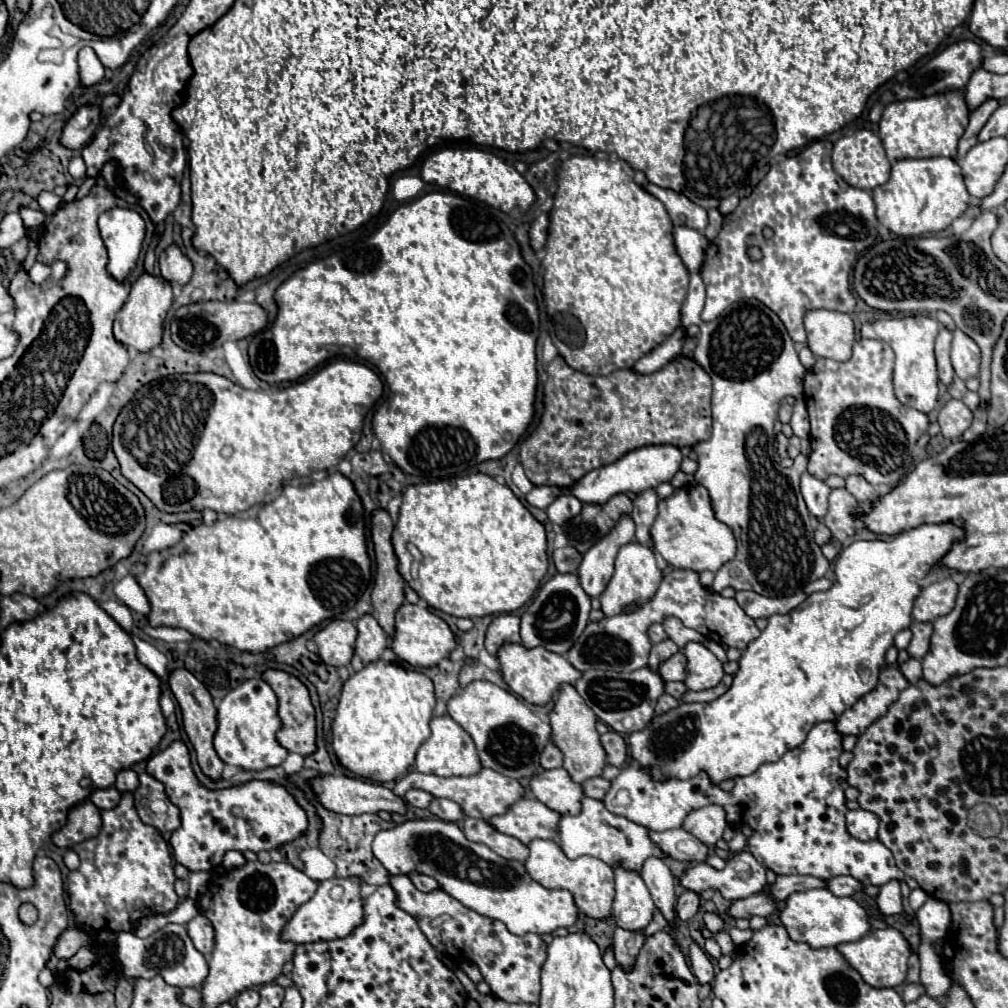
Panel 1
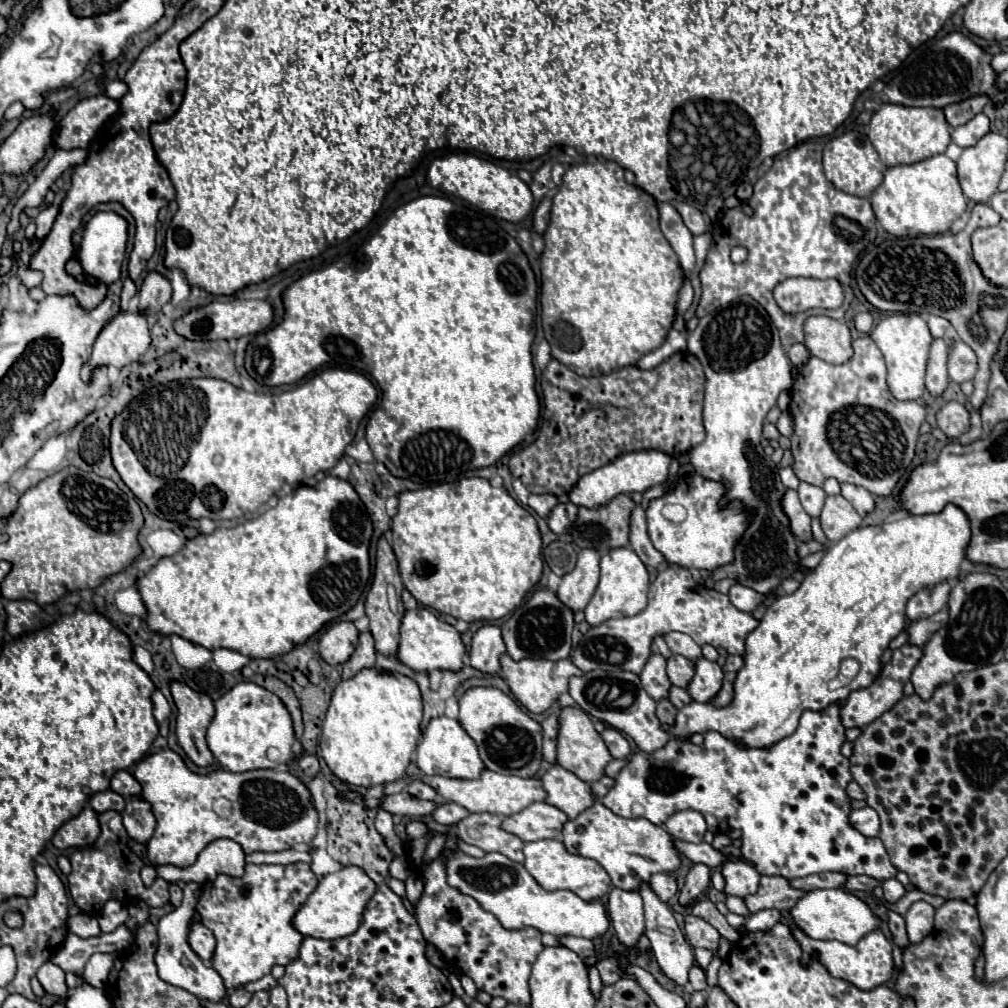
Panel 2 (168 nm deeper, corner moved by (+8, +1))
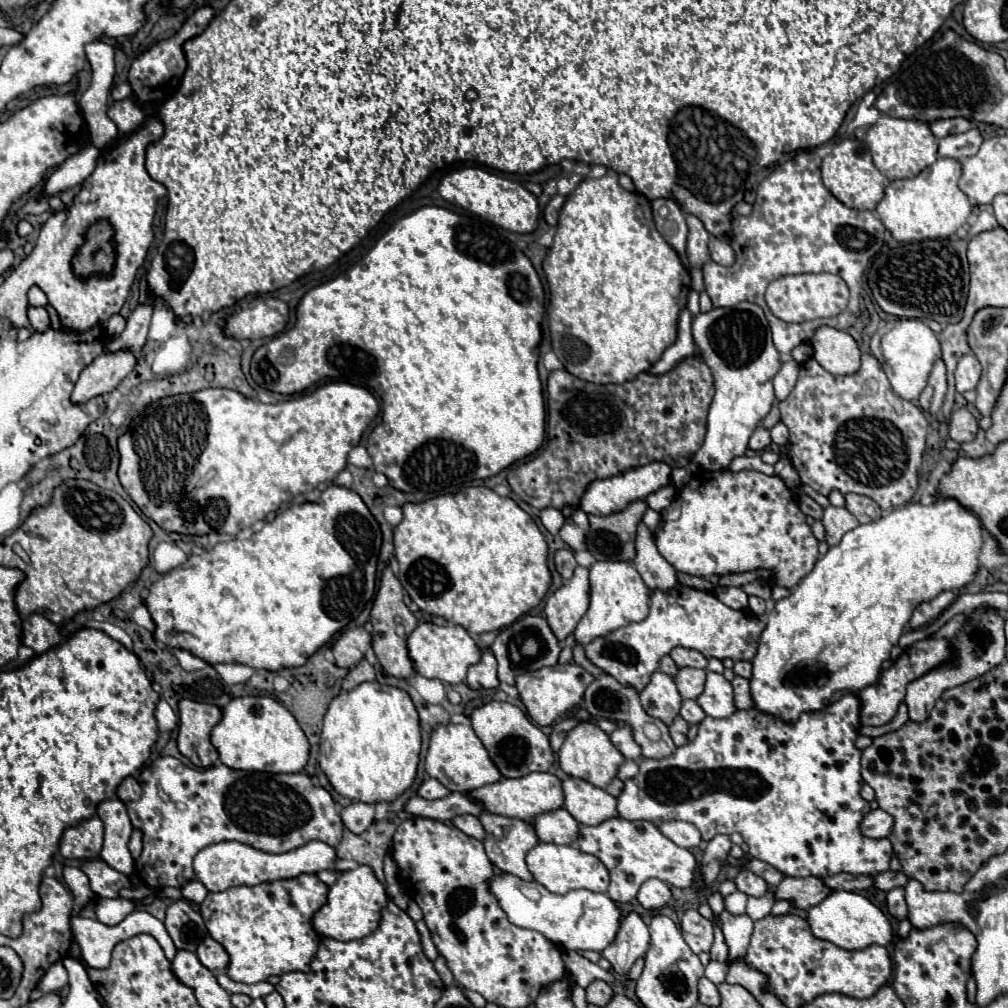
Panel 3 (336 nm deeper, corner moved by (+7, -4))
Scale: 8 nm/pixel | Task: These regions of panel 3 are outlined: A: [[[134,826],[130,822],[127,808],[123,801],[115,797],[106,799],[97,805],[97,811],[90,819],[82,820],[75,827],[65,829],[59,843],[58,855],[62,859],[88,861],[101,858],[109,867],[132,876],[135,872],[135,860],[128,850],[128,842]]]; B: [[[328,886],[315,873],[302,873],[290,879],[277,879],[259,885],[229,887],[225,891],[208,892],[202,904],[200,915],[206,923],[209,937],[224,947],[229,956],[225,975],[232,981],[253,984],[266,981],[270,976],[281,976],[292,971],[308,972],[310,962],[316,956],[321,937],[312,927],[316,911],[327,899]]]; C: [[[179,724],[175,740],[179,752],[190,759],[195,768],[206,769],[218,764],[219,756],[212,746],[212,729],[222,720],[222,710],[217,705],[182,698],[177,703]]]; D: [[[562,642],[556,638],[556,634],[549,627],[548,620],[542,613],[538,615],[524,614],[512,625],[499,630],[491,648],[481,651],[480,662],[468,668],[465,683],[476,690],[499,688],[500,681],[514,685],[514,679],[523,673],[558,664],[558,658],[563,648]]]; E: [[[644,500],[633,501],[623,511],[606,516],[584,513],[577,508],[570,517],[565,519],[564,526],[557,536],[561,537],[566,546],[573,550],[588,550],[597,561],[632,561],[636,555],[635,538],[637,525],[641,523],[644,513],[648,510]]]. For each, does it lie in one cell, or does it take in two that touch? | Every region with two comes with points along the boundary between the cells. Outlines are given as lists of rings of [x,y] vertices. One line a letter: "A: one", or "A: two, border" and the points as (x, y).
A: two, border (95, 815), (99, 818), (103, 827), (103, 839), (99, 857)
B: one
C: one
D: two, border (491, 648), (495, 657), (497, 677), (500, 680)
E: two, border (589, 515), (587, 517), (588, 527), (584, 535), (586, 548)

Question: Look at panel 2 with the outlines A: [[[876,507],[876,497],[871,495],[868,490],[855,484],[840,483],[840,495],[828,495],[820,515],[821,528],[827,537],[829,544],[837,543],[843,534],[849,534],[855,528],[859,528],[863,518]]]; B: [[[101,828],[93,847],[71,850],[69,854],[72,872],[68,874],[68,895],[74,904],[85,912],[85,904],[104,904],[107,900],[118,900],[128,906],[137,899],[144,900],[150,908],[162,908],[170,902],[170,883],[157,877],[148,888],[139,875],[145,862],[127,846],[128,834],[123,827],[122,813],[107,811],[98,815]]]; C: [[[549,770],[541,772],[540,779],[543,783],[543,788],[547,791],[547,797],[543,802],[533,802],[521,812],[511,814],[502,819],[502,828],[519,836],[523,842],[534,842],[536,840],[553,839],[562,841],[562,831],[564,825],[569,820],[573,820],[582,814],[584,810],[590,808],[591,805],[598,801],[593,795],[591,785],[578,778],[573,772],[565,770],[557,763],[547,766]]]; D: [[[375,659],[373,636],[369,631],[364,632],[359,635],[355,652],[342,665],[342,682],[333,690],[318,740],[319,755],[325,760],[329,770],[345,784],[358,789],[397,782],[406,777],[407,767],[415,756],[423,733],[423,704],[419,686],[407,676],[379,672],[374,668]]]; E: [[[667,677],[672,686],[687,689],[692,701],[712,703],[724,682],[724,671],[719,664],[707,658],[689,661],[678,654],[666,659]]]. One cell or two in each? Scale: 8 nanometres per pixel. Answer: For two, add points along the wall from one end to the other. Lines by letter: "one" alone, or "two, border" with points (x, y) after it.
A: two, border (840, 495), (851, 505), (863, 517)
B: one
C: two, border (544, 801), (557, 806), (570, 819)
D: two, border (373, 668), (361, 669), (350, 677), (342, 679)
E: two, border (693, 662), (694, 676), (686, 688)

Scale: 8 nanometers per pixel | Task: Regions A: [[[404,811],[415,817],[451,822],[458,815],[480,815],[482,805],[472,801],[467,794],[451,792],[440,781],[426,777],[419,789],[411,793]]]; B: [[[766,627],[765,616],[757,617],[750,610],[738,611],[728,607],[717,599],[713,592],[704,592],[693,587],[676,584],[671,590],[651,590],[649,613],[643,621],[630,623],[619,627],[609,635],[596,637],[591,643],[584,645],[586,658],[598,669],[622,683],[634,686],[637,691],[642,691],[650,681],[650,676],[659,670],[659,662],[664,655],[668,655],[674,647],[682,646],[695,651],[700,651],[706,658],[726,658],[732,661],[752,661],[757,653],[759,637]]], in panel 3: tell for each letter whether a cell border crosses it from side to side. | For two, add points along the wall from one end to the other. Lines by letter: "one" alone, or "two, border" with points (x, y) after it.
A: two, border (414, 792), (428, 799), (441, 798), (450, 792)
B: one

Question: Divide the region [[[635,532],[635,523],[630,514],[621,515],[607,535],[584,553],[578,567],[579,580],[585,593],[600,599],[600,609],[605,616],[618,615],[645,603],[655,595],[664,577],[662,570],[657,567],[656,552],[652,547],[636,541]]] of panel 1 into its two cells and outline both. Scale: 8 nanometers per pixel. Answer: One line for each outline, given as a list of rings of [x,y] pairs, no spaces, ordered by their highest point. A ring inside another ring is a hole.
[[[630,514],[621,515],[607,535],[584,553],[578,567],[578,576],[589,597],[601,596],[613,576],[617,552],[622,545],[635,540],[635,532],[635,523]]]
[[[636,539],[620,547],[615,558],[613,576],[601,596],[598,597],[601,601],[600,609],[605,616],[618,615],[619,612],[636,608],[655,595],[664,577],[662,570],[657,567],[655,554],[652,547],[647,547]]]

